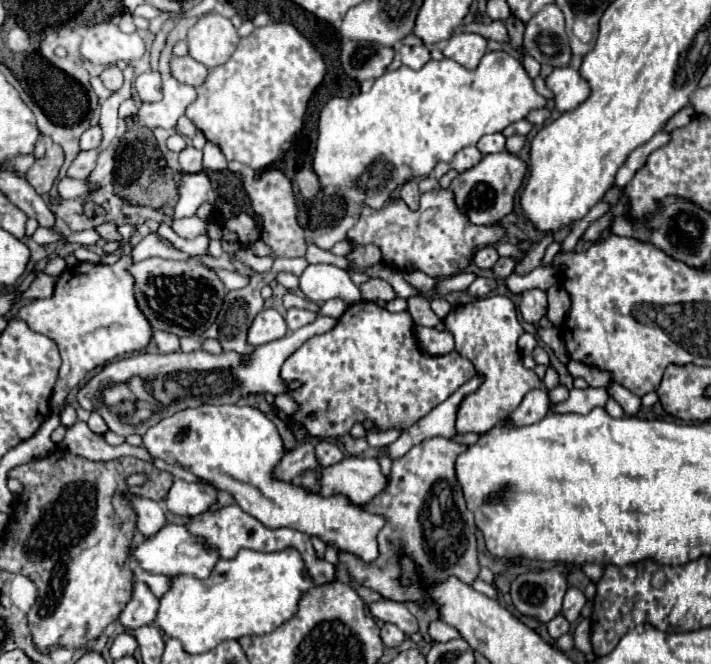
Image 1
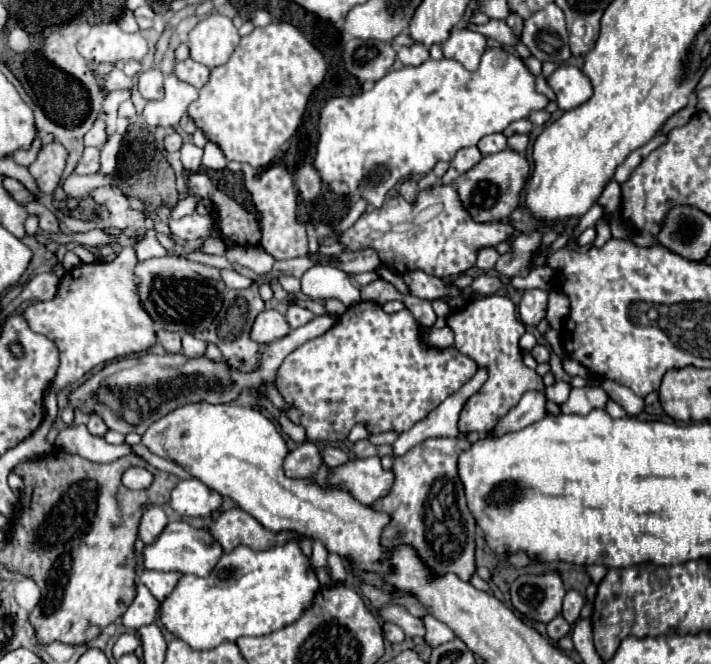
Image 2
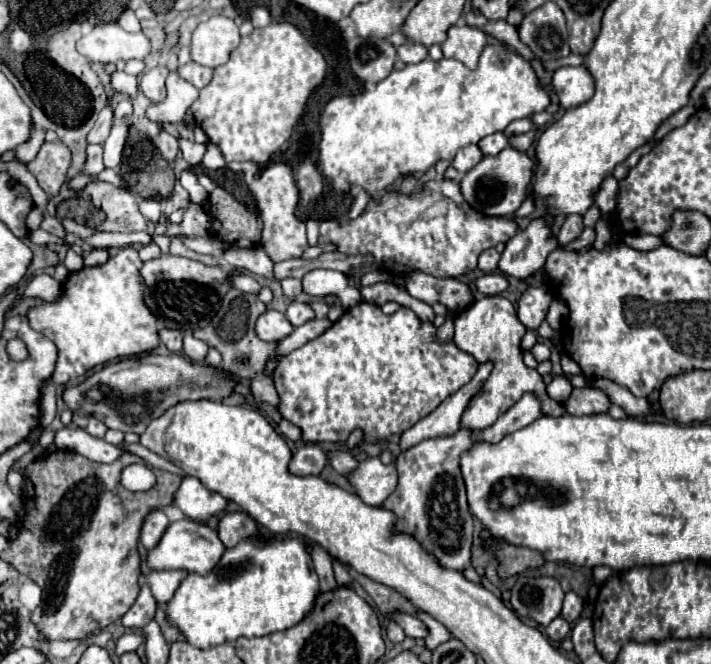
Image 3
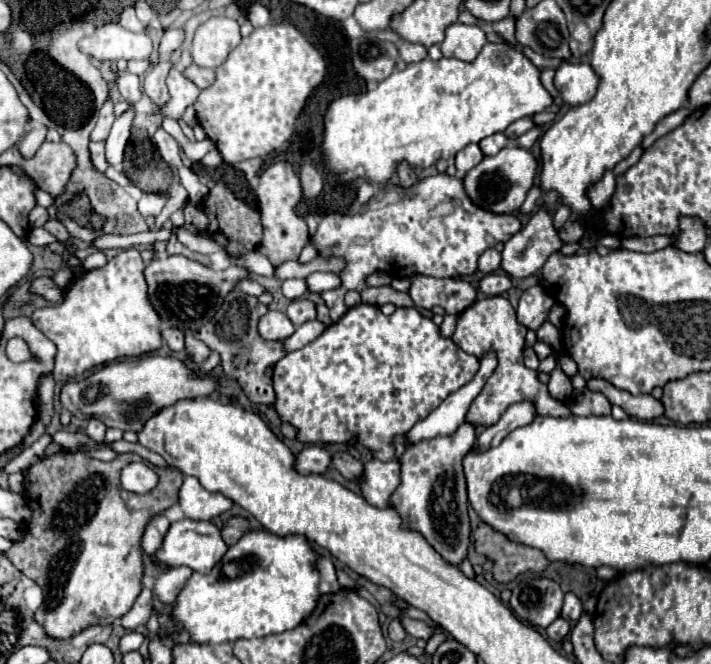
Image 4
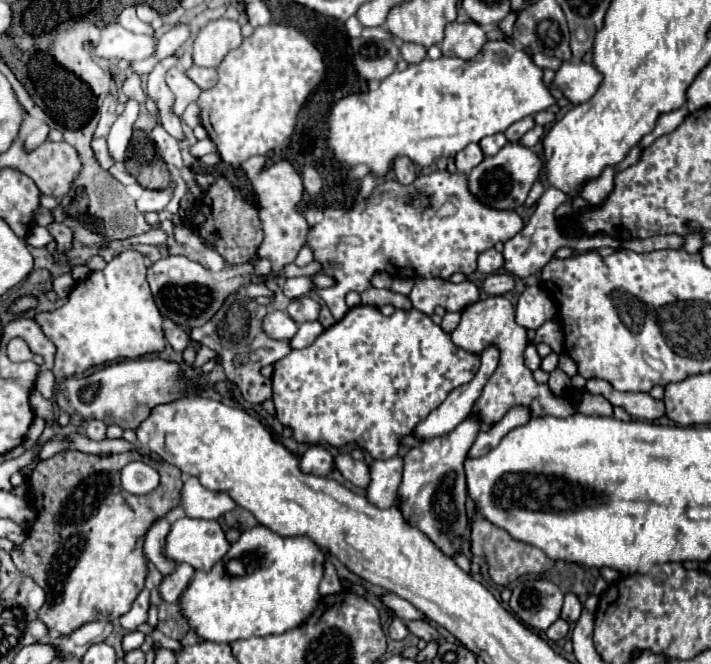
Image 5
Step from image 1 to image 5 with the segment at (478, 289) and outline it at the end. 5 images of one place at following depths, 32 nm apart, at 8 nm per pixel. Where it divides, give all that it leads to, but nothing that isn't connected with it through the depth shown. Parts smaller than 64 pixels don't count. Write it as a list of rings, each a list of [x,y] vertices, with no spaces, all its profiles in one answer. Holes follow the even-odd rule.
[[[506,272],[502,274],[490,274],[486,276],[486,280],[482,282],[482,290],[490,296],[496,296],[496,294],[506,294],[514,288],[514,278]]]

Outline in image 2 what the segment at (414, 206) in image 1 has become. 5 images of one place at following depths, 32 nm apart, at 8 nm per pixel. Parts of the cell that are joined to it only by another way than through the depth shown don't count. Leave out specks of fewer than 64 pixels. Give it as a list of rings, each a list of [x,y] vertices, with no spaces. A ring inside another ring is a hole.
[[[408,178],[400,184],[400,196],[404,196],[410,204],[416,202],[416,196],[418,196],[418,184],[414,178]]]

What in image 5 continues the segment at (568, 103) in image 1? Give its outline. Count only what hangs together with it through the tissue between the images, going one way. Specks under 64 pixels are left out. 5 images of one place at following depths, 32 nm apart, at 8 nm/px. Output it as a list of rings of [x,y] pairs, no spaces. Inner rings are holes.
[[[562,62],[562,66],[556,70],[554,86],[566,96],[570,104],[582,104],[594,96],[600,80],[602,76],[592,64]]]

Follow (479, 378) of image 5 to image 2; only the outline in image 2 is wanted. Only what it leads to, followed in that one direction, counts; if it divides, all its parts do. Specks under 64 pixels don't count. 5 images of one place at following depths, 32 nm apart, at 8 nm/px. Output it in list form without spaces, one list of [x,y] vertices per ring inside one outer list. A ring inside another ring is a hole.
[[[478,370],[470,382],[466,382],[458,392],[448,396],[448,400],[444,400],[440,406],[436,406],[424,420],[416,422],[410,430],[402,432],[398,436],[398,440],[394,442],[394,456],[406,454],[412,446],[416,446],[428,438],[436,438],[436,436],[456,438],[460,434],[456,428],[460,408],[464,406],[464,400],[468,400],[468,396],[476,394],[482,388],[484,380],[486,380],[486,372]]]

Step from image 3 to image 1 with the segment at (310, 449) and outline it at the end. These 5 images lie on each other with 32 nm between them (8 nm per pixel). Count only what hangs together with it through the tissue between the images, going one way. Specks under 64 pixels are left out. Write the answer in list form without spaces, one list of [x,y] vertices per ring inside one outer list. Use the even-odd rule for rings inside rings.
[[[304,442],[296,450],[286,452],[280,458],[278,466],[274,468],[274,478],[282,480],[282,482],[290,482],[292,478],[300,476],[302,470],[308,470],[308,468],[314,470],[316,468],[316,456],[312,456],[312,448],[314,448],[314,444]]]

